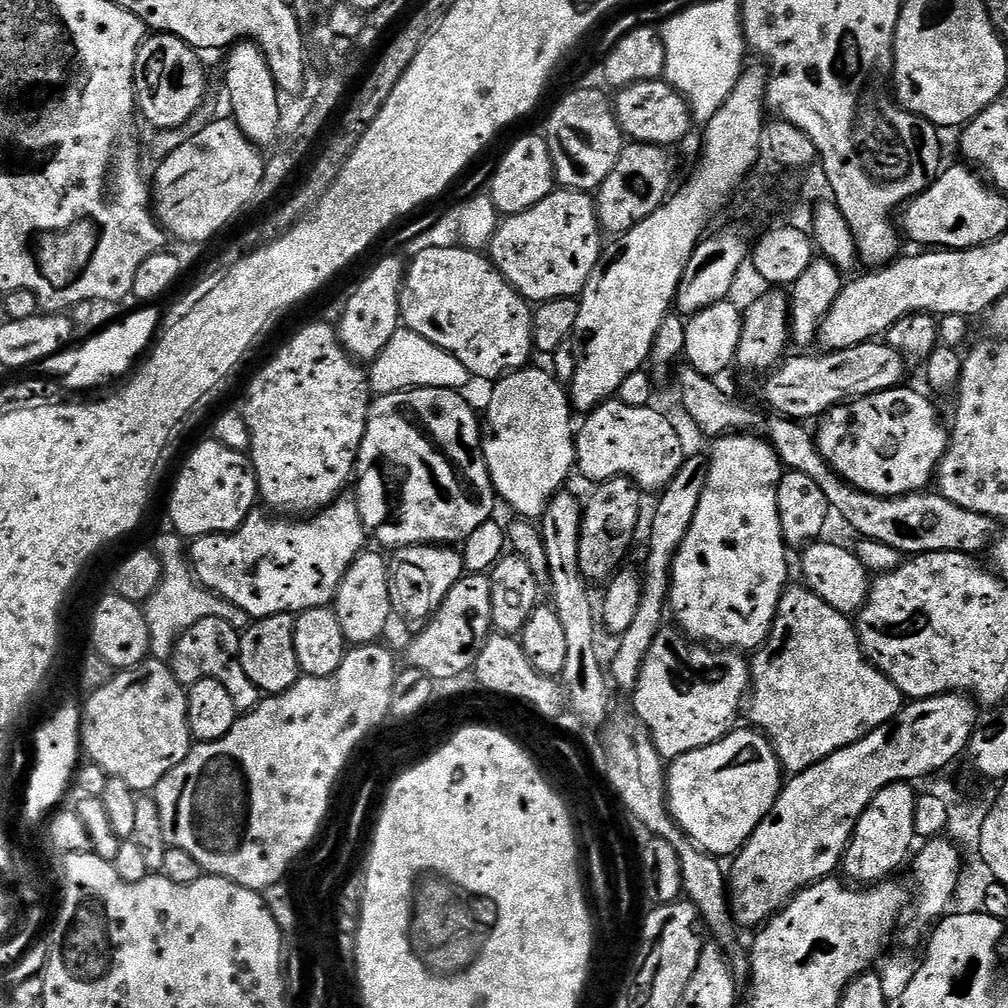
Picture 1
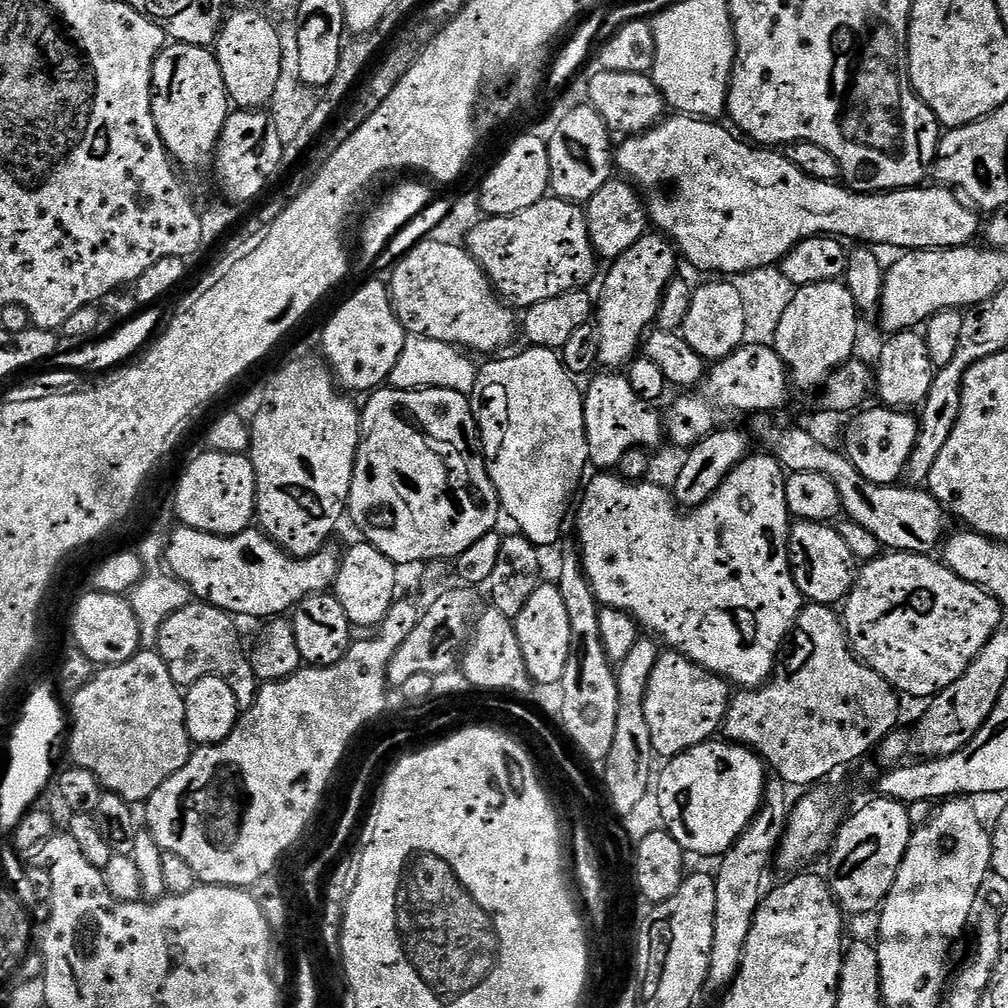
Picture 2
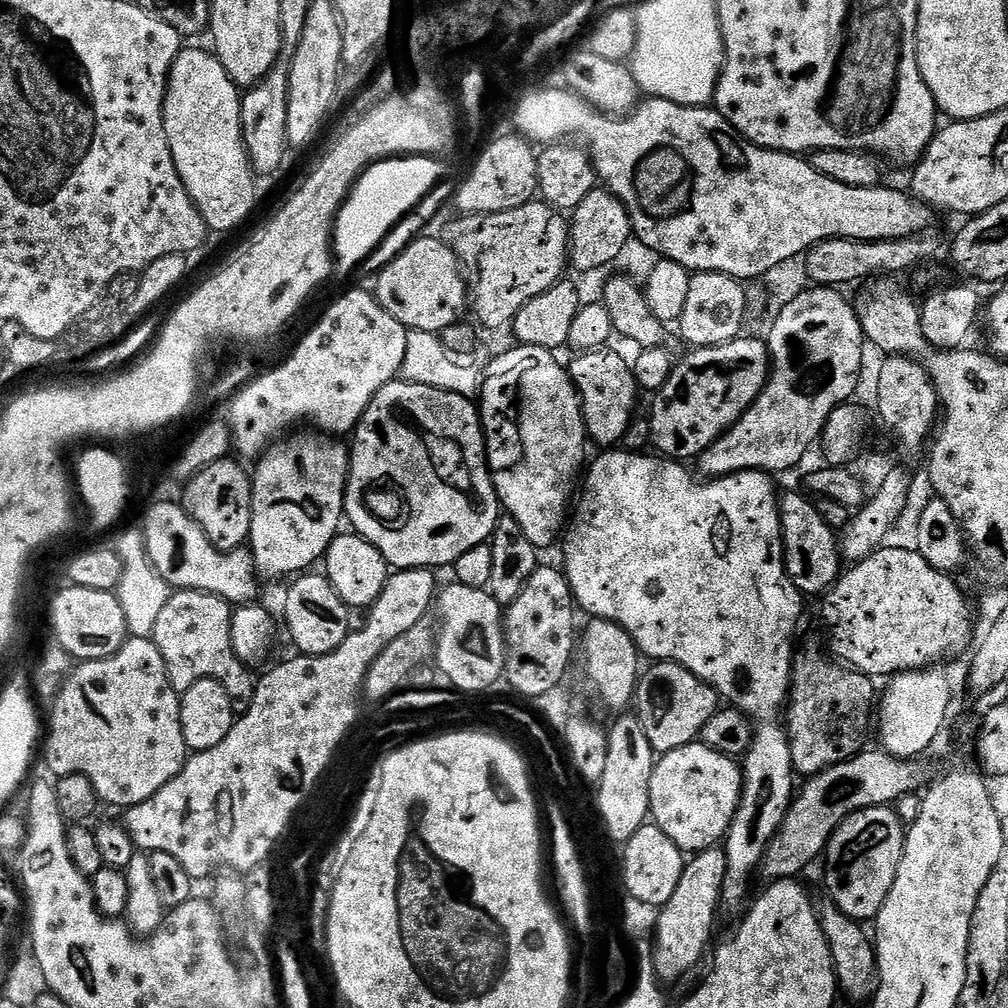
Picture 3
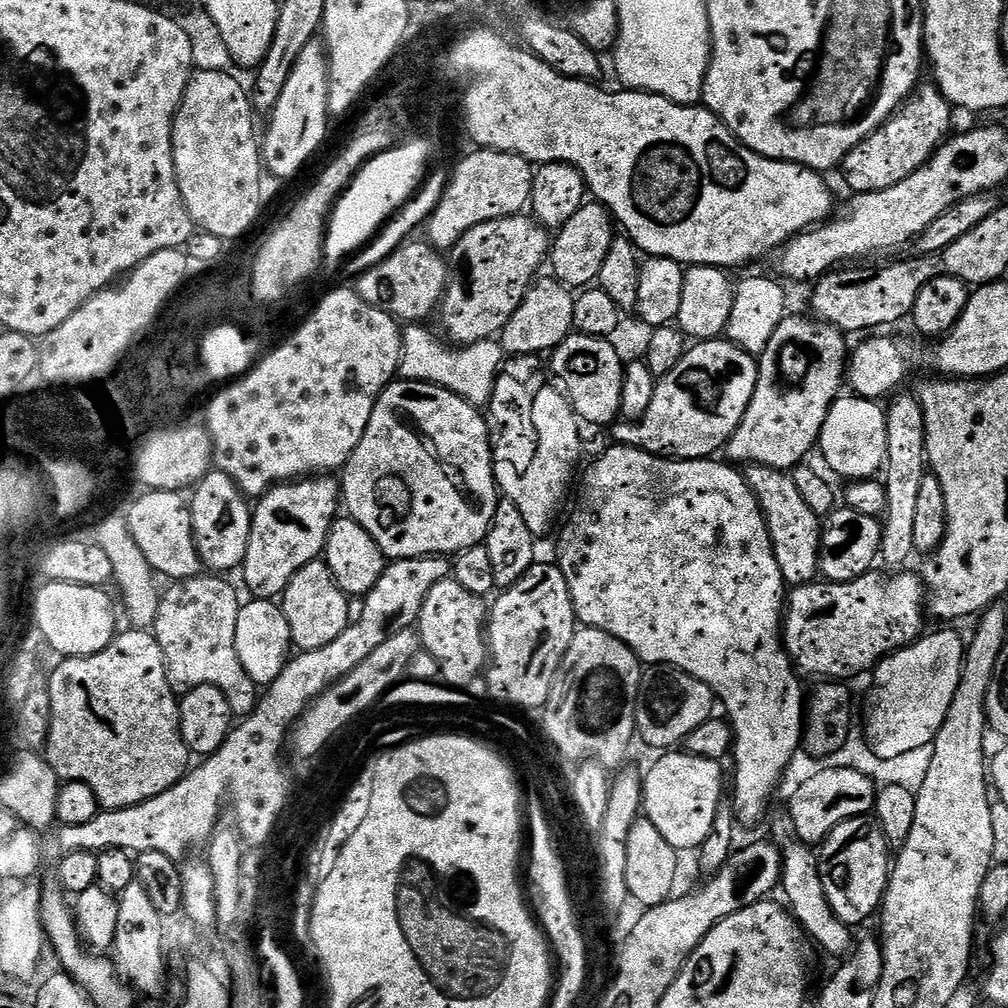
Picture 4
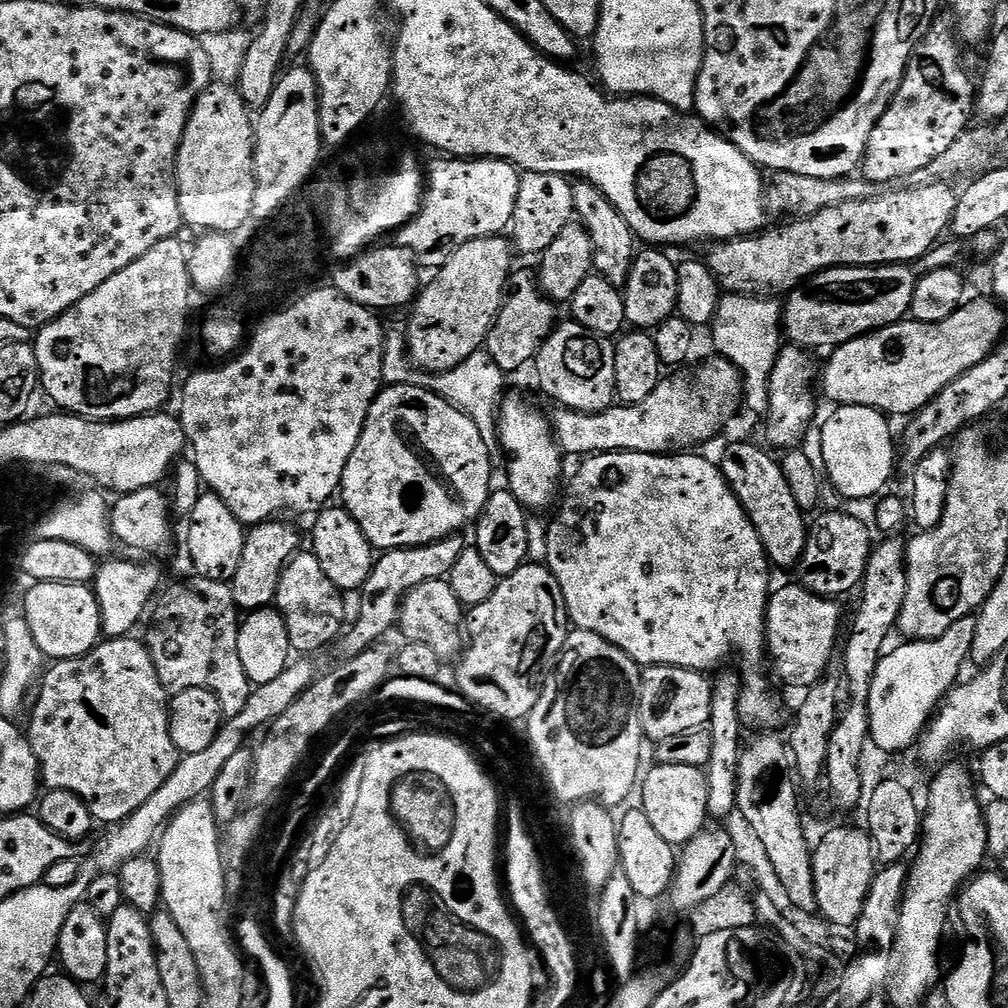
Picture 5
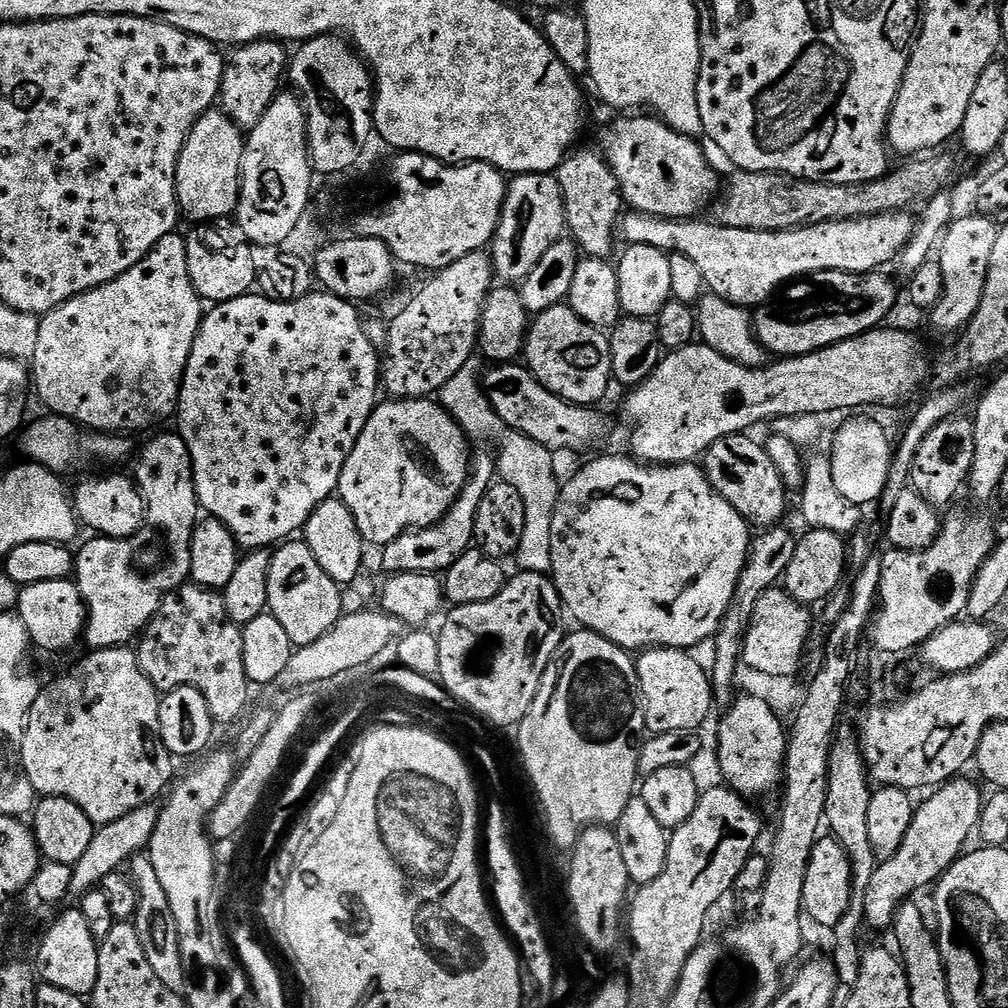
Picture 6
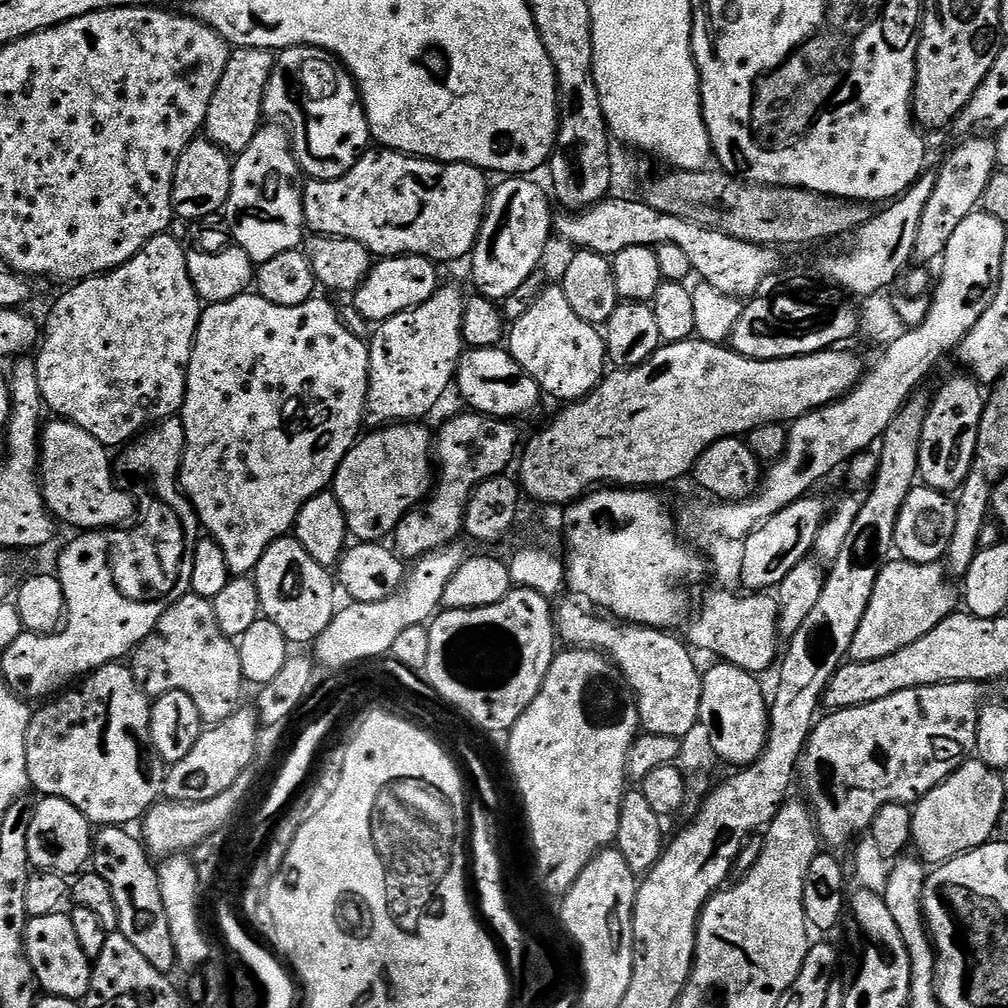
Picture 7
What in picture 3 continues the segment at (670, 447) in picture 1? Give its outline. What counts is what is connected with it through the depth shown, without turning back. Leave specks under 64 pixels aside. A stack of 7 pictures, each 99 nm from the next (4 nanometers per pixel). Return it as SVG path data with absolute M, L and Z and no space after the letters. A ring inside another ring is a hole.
M613 350L581 352L570 364L572 380L580 393L580 406L584 410L584 427L587 435L600 446L616 446L621 443L626 430L631 426L636 412L638 385L632 365ZM636 412L636 413L635 413Z

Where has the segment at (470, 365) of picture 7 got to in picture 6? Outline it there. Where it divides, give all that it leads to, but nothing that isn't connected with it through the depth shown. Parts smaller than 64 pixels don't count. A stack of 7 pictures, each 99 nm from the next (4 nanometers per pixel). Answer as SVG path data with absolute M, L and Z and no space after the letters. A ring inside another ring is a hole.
M519 363L497 364L483 373L482 383L490 406L514 430L518 430L535 444L542 445L553 454L559 452L584 452L600 444L608 436L608 420L597 409L583 404L571 404L555 396L546 386L533 378L527 367Z

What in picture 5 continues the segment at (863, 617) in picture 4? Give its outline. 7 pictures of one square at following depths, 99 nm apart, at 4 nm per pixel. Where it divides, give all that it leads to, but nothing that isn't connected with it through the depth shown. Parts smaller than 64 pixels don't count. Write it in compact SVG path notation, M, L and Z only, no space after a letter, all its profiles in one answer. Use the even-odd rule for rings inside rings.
M793 582L771 593L766 614L766 652L770 664L792 688L807 690L825 679L832 651L836 648L836 631L840 628L840 608L835 599L819 596Z

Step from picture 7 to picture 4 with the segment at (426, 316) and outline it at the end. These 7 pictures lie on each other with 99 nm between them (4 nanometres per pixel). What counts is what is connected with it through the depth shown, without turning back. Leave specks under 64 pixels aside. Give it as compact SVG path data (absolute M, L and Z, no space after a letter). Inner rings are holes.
M528 214L482 222L466 230L466 234L462 234L459 242L450 249L448 285L444 287L444 299L440 301L438 309L438 317L440 316L441 322L444 323L444 332L449 336L447 339L456 346L467 346L474 342L493 339L504 329L506 322L510 322L514 310L518 310L522 298L537 279L536 271L543 264L545 267L549 256L549 229Z

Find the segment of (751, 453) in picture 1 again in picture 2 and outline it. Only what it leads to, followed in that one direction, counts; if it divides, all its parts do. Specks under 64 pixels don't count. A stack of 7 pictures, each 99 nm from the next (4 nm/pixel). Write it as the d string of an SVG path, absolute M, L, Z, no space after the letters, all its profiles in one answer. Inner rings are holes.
M749 454L745 456L721 482L718 491L714 492L706 503L701 504L698 508L685 511L683 514L678 511L667 487L659 488L656 484L644 484L648 482L629 482L619 474L596 474L592 481L589 479L587 481L587 484L589 483L588 489L586 489L586 484L583 489L583 492L585 491L584 497L582 497L583 492L579 497L579 500L581 499L580 509L576 512L576 532L580 535L578 555L588 578L588 584L597 601L603 607L616 608L619 612L625 612L627 616L631 616L636 621L643 631L644 628L648 631L645 633L659 638L669 649L680 652L695 664L702 665L707 672L721 676L728 681L729 685L740 690L759 688L761 684L768 681L768 677L772 675L776 661L781 655L784 641L788 639L792 623L796 621L801 608L806 603L794 582L788 561L790 517L786 506L786 486L784 485L786 470L776 461L775 456L763 455Z

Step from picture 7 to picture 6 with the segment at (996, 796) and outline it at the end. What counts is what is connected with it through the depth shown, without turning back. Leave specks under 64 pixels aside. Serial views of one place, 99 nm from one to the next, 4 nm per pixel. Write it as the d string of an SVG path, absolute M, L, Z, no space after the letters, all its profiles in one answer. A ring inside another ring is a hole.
M954 778L941 785L922 806L915 809L914 818L900 844L900 848L888 860L881 861L870 878L864 899L864 922L870 929L891 929L900 905L918 888L933 885L963 853L963 846L971 832L979 827L984 794L964 778Z

